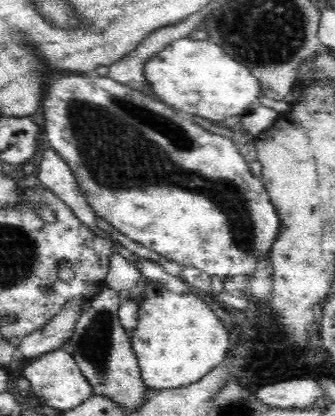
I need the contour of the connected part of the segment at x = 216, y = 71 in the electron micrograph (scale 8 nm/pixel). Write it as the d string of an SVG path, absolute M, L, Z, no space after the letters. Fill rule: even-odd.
M189 36L172 41L153 54L144 67L145 81L154 87L154 93L180 111L200 115L217 122L232 115L242 115L257 104L260 84L252 72L228 56L224 49L210 40L194 40Z

